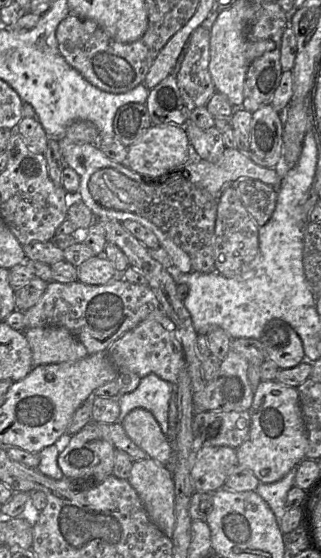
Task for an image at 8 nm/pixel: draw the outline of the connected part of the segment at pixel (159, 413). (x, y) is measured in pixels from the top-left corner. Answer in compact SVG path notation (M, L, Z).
M148 374L141 379L139 386L133 392L117 398L120 415L116 423L122 424L129 412L136 408L143 408L153 414L163 434L170 440L168 415L173 390L173 384L161 379L156 374Z

